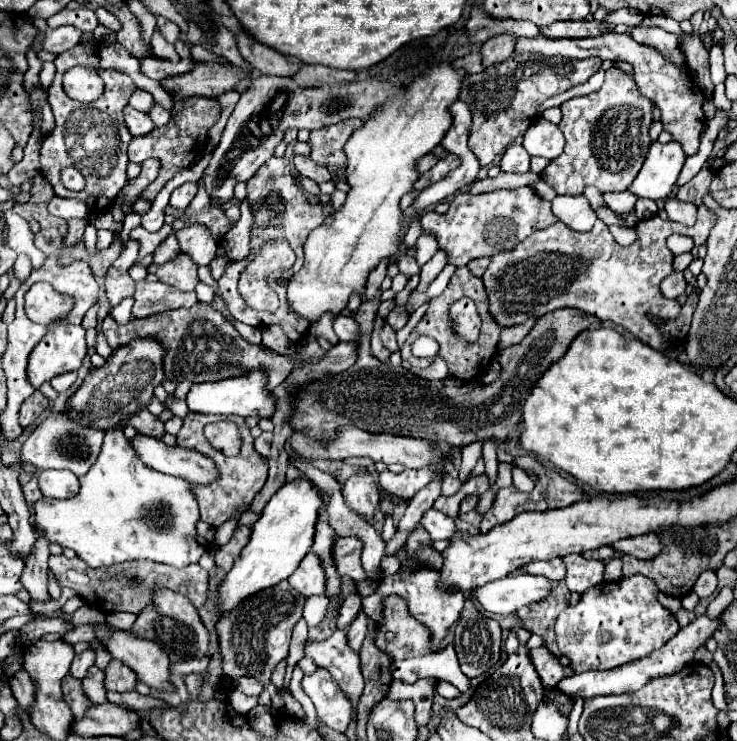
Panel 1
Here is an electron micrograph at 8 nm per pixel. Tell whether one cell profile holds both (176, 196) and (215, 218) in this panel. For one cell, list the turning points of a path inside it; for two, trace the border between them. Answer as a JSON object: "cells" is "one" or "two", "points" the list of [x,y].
{"cells":"two","points":[[169,205],[173,209],[184,212],[198,193],[198,186],[200,184]]}

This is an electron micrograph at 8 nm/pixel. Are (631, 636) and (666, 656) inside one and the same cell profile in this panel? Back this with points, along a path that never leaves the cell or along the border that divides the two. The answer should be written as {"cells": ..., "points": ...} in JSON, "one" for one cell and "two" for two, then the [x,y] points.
{"cells":"two","points":[[575,674],[592,670],[611,670],[615,667],[623,666],[625,663],[642,659],[653,651],[659,650],[669,639],[677,635],[680,628]]}

